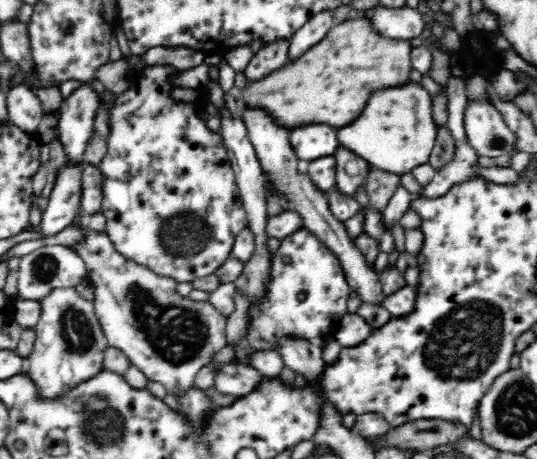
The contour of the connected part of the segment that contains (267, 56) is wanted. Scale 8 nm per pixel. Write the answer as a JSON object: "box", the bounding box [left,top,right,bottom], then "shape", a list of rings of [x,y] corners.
{"box":[245,39,291,81],"shape":[[[275,39],[270,44],[265,44],[260,51],[252,56],[250,65],[245,68],[245,77],[250,81],[262,79],[268,73],[280,69],[288,61],[291,39]]]}

